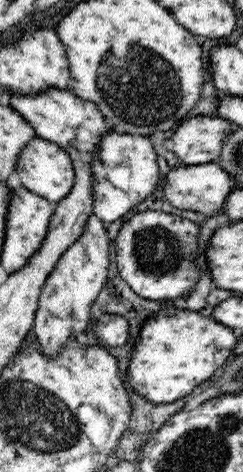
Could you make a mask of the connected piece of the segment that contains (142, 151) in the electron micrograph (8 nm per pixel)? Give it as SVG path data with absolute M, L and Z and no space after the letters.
M109 132L98 146L94 164L94 214L108 225L141 204L159 184L157 154L147 137Z

